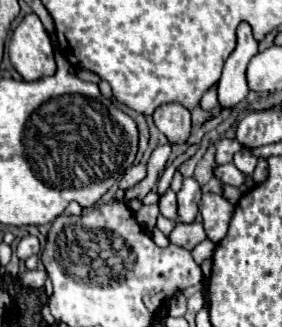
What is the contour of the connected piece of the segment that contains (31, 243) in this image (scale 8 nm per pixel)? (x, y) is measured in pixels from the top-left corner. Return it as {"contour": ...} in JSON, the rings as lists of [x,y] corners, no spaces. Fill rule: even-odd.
{"contour":[[[26,234],[26,236],[18,242],[18,246],[16,246],[16,254],[18,254],[20,260],[26,260],[26,258],[32,256],[32,254],[40,254],[40,242],[38,242],[38,238],[32,236],[32,234]]]}

